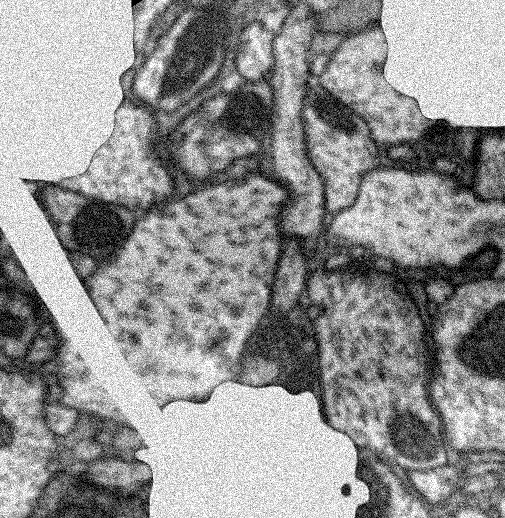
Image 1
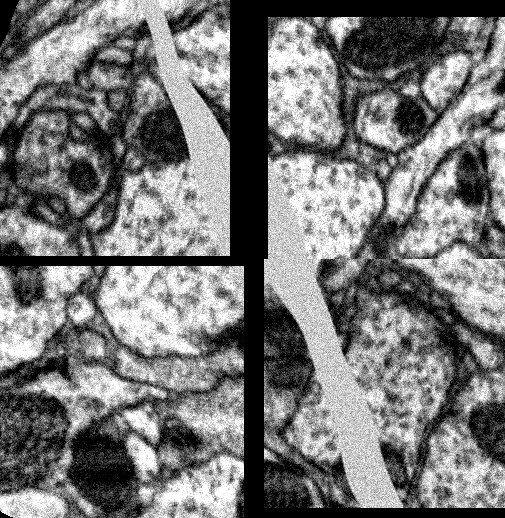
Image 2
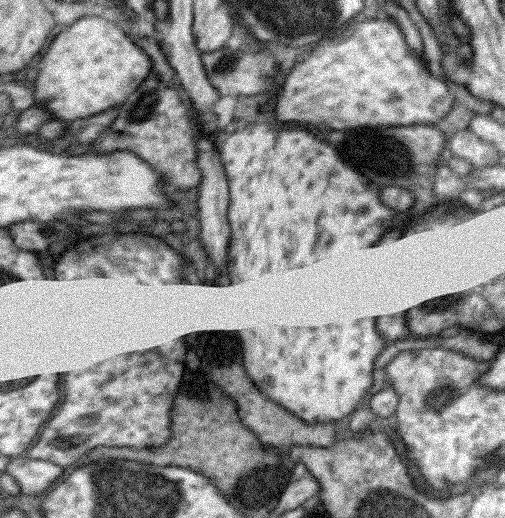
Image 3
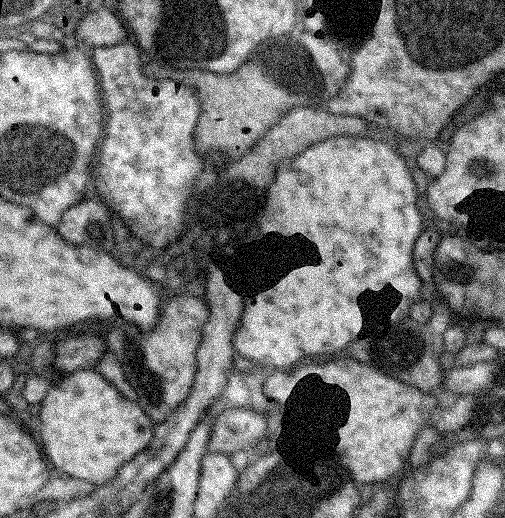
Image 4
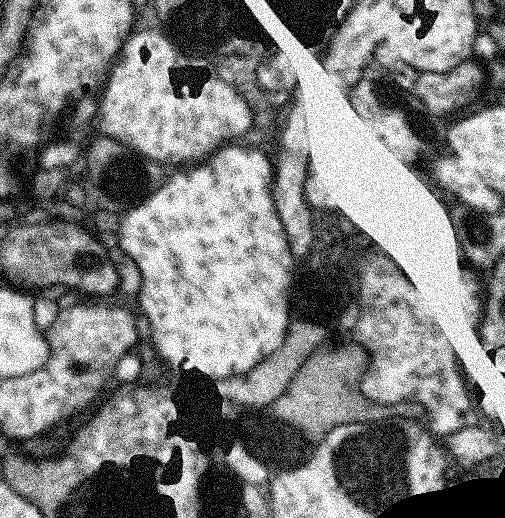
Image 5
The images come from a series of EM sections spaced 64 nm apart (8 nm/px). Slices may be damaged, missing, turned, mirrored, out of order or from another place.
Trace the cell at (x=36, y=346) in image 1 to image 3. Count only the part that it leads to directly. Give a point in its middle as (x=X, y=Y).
(x=389, y=324)

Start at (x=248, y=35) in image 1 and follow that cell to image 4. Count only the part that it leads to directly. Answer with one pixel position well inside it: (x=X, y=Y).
(x=216, y=474)

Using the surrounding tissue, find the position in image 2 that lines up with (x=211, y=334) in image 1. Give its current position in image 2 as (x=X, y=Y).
(x=185, y=297)

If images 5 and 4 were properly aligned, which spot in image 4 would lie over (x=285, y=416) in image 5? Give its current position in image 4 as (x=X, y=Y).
(x=268, y=91)

